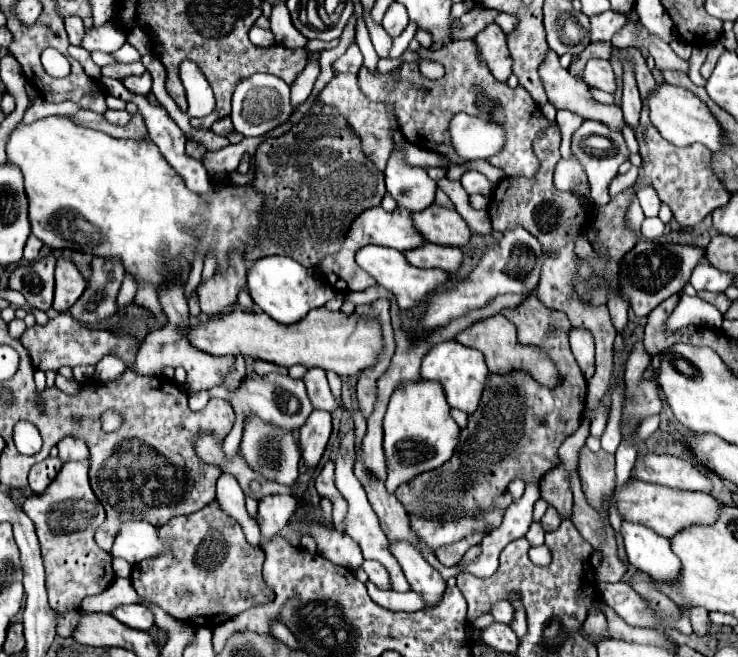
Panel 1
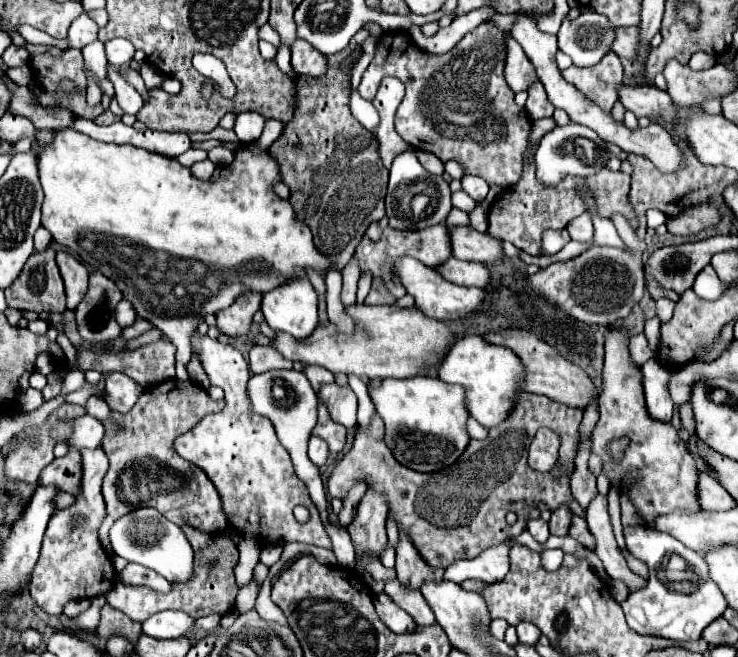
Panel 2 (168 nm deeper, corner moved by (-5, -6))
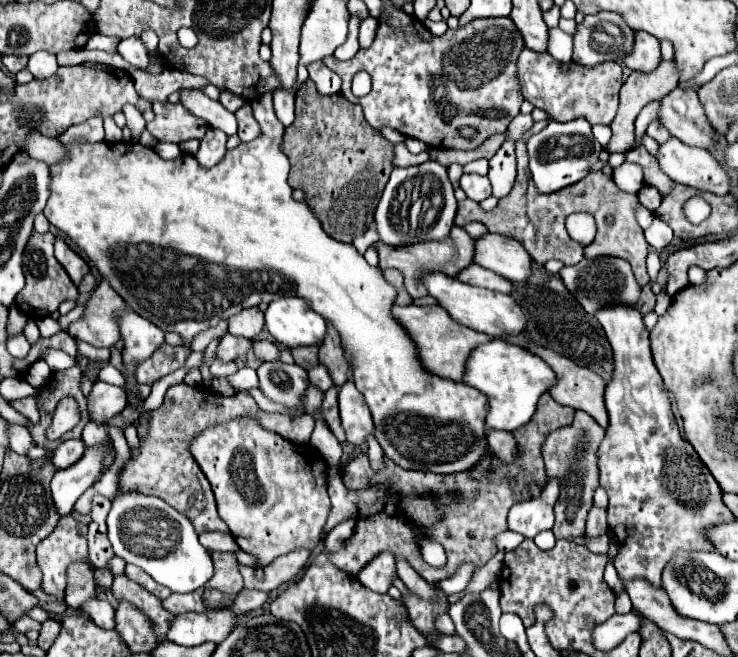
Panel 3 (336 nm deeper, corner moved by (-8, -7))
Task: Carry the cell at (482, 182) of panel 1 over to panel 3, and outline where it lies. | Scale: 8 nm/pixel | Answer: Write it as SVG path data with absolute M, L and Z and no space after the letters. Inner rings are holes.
M462 174L460 188L466 192L468 198L472 198L476 202L482 202L484 198L488 198L492 194L488 176L480 176L480 174Z

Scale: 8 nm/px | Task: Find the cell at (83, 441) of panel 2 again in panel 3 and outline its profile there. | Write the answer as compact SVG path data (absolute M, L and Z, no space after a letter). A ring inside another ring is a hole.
M96 382L92 386L92 392L88 396L88 412L90 420L94 422L106 422L114 414L122 412L126 408L126 392L120 386L112 386L106 382Z

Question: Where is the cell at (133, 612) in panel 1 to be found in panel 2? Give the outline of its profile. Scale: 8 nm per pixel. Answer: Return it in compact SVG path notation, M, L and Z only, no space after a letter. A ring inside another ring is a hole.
M161 611L141 621L141 627L155 639L177 639L193 633L193 619L183 611Z

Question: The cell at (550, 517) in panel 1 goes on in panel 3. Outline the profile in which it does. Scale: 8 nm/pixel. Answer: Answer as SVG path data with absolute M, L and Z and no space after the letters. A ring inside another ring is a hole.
M576 410L574 414L574 422L568 428L558 428L554 430L542 448L542 456L544 456L544 464L546 464L546 472L548 472L548 480L556 478L560 482L560 498L554 506L556 512L556 524L552 528L556 538L578 538L584 536L584 528L586 528L586 516L592 508L592 496L594 490L598 488L598 460L596 460L596 452L600 446L600 440L604 438L604 430L596 424L596 420L592 416L588 416L582 410Z

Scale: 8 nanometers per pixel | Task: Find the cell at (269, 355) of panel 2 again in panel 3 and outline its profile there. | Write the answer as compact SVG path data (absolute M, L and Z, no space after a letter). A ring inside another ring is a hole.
M226 334L216 350L216 358L222 362L234 362L236 358L244 356L248 350L254 350L258 360L278 360L278 346L270 340L248 340L248 338L238 338L232 334ZM262 350L262 352L258 352ZM272 350L272 354L268 352Z

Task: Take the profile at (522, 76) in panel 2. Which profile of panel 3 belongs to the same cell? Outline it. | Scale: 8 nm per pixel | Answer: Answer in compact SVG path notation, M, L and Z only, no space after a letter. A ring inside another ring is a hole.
M528 48L518 58L518 78L524 98L544 110L550 120L570 122L586 118L590 124L610 124L618 108L618 92L622 86L622 68L618 62L604 62L584 68L574 62L558 62L548 52L538 54Z

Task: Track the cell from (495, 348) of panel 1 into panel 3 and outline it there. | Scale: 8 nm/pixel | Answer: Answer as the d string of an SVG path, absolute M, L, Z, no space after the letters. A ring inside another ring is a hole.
M528 346L528 350L534 352L534 354L538 354L540 358L544 358L544 360L552 366L552 370L556 372L558 384L550 390L550 394L552 394L552 398L554 398L558 404L570 406L570 408L574 408L574 410L584 410L584 412L588 412L602 428L608 428L608 412L606 412L606 406L604 406L604 388L606 388L606 382L604 382L596 372L592 372L592 370L584 368L584 366L578 366L578 364L574 364L572 360L568 360L566 356L560 356L558 352L548 350L548 348Z

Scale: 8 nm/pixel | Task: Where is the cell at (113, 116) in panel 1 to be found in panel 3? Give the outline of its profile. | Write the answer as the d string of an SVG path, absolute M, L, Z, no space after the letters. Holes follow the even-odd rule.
M94 116L88 122L80 124L80 126L72 126L68 128L62 136L60 142L62 144L74 144L76 140L86 140L86 142L102 142L104 140L104 128L102 128L102 118Z

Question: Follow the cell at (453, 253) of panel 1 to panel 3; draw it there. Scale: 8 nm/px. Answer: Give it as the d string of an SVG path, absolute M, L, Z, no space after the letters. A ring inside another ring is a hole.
M472 264L466 270L462 270L458 274L458 280L472 284L472 286L488 288L488 290L494 290L494 292L504 292L504 294L510 294L510 290L512 290L512 282L508 282L506 278L502 278L502 276L482 268L478 264Z

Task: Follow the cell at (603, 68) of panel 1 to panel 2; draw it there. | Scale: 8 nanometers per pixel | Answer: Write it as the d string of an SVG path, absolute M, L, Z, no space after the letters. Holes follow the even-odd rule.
M621 85L617 89L617 95L623 107L633 111L637 117L649 117L649 119L661 117L671 127L675 127L675 107L667 91L661 91L655 85L639 85L639 87Z

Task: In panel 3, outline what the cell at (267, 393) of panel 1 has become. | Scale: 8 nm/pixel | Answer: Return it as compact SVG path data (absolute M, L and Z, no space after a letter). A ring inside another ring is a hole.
M280 360L262 362L258 366L258 378L262 392L288 408L302 406L302 394L308 388L308 372L296 364L284 364Z

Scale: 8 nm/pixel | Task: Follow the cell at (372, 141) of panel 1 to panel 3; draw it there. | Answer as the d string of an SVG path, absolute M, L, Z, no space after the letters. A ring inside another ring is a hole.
M396 144L394 148L394 166L416 166L416 164L422 164L426 160L430 160L430 152L424 152L424 156L418 156L418 154L410 154L406 144Z

